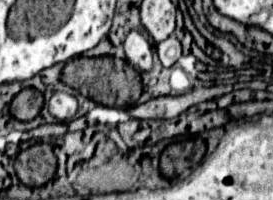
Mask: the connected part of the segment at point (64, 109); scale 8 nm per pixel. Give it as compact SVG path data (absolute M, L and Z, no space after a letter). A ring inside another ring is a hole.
M55 92L49 100L49 112L57 120L71 120L77 112L77 100L67 92Z

